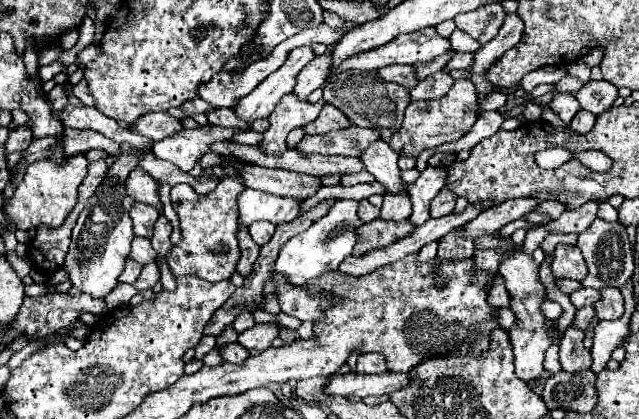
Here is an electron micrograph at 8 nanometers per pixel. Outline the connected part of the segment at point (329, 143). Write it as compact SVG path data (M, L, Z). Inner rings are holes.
M350 125L348 129L330 131L326 135L304 135L304 139L294 147L302 155L342 155L342 157L362 157L364 149L382 139L378 129L364 129Z

